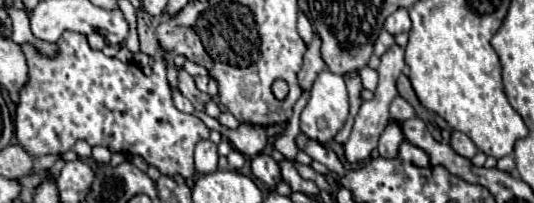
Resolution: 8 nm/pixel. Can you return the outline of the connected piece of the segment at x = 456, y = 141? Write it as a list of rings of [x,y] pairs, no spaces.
[[[452,132],[450,134],[450,146],[452,146],[452,150],[456,150],[456,154],[460,154],[464,158],[472,158],[478,152],[474,142],[462,132]]]

